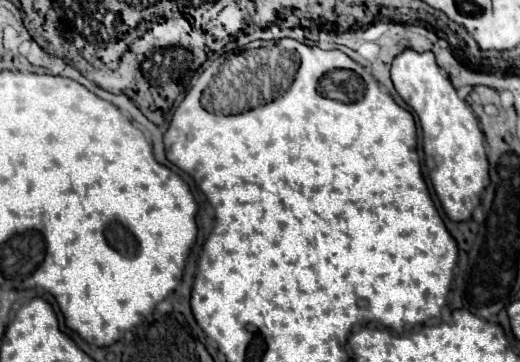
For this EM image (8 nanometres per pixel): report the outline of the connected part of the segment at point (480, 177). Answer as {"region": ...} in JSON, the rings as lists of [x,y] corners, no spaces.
{"region":[[[404,50],[400,52],[392,62],[392,82],[398,94],[404,98],[408,106],[412,106],[420,118],[422,126],[422,149],[426,159],[421,159],[423,177],[429,177],[436,190],[436,196],[442,202],[442,208],[446,210],[448,218],[454,222],[468,220],[472,210],[478,206],[484,186],[488,186],[488,160],[484,150],[484,134],[480,130],[478,118],[472,112],[472,108],[456,94],[456,88],[452,86],[448,74],[442,72],[442,68],[436,64],[436,58],[432,52],[416,52],[416,50]]]}

